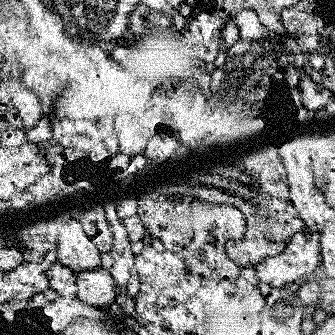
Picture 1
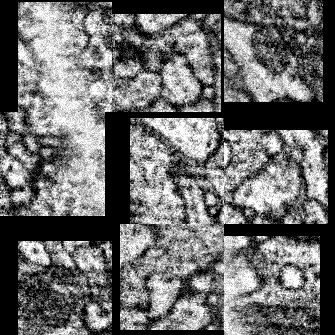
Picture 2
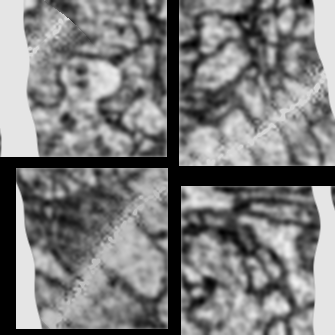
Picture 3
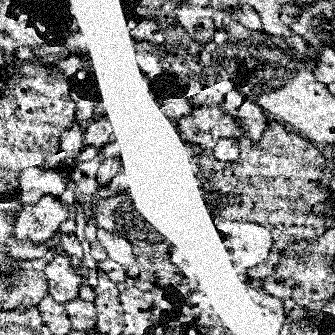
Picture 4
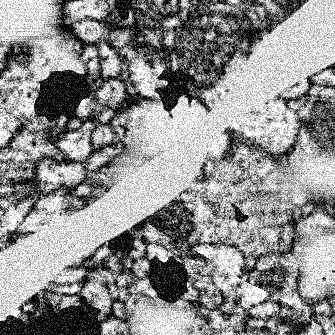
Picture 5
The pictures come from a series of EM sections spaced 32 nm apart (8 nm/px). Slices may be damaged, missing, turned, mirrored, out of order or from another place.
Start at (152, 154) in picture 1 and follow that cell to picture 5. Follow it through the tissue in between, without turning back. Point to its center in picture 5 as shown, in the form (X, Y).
(112, 95)

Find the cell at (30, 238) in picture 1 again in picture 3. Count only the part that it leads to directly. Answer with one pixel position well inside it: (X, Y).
(249, 95)

